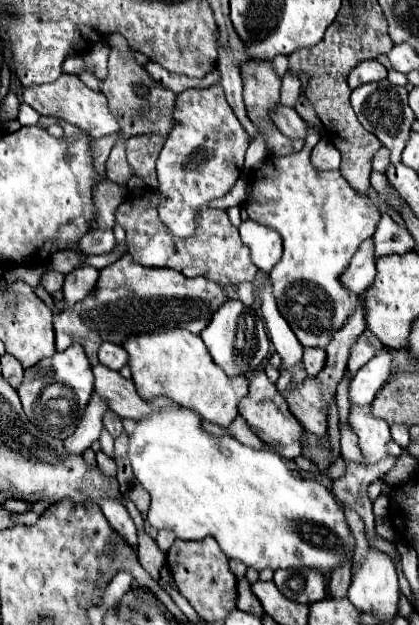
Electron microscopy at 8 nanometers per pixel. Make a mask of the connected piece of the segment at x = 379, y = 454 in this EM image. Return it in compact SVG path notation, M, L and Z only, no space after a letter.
M369 405L355 407L355 409L351 407L349 423L359 437L359 447L361 447L365 465L375 465L389 457L387 445L393 441L389 433L389 425L383 419L373 417Z

